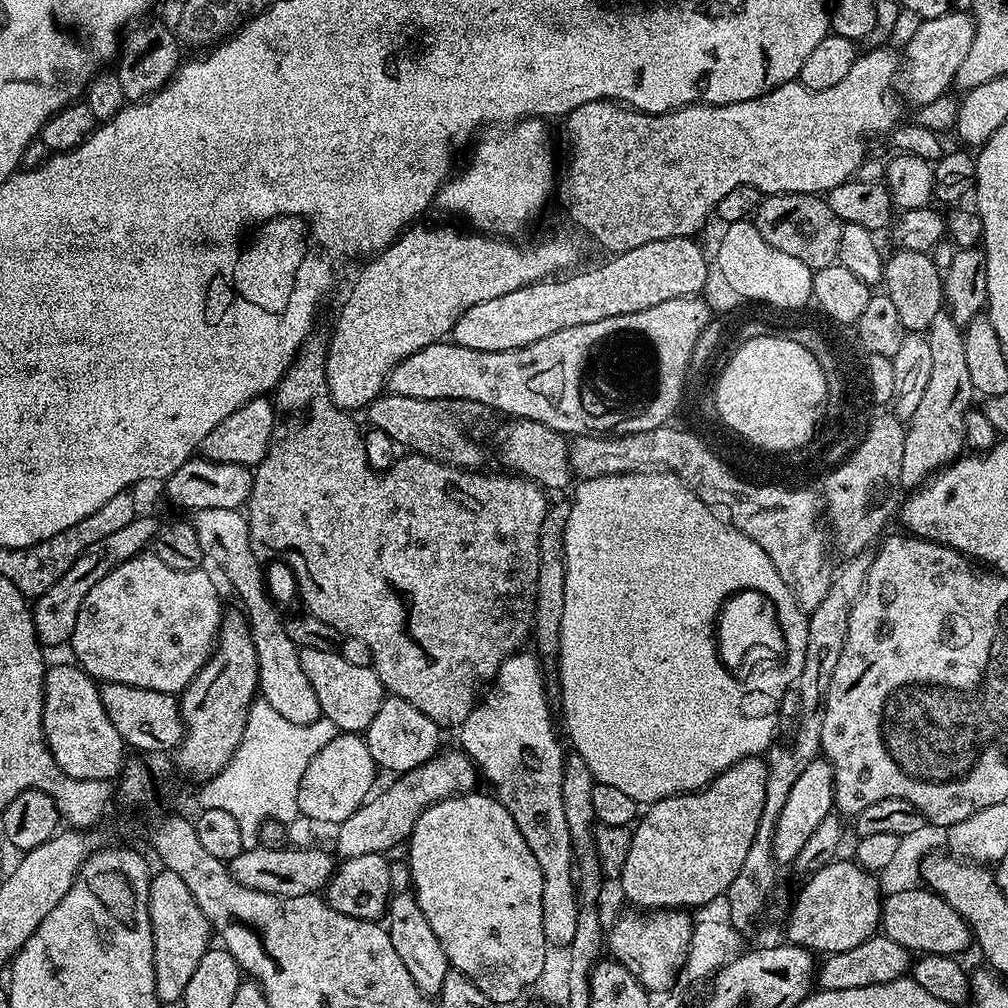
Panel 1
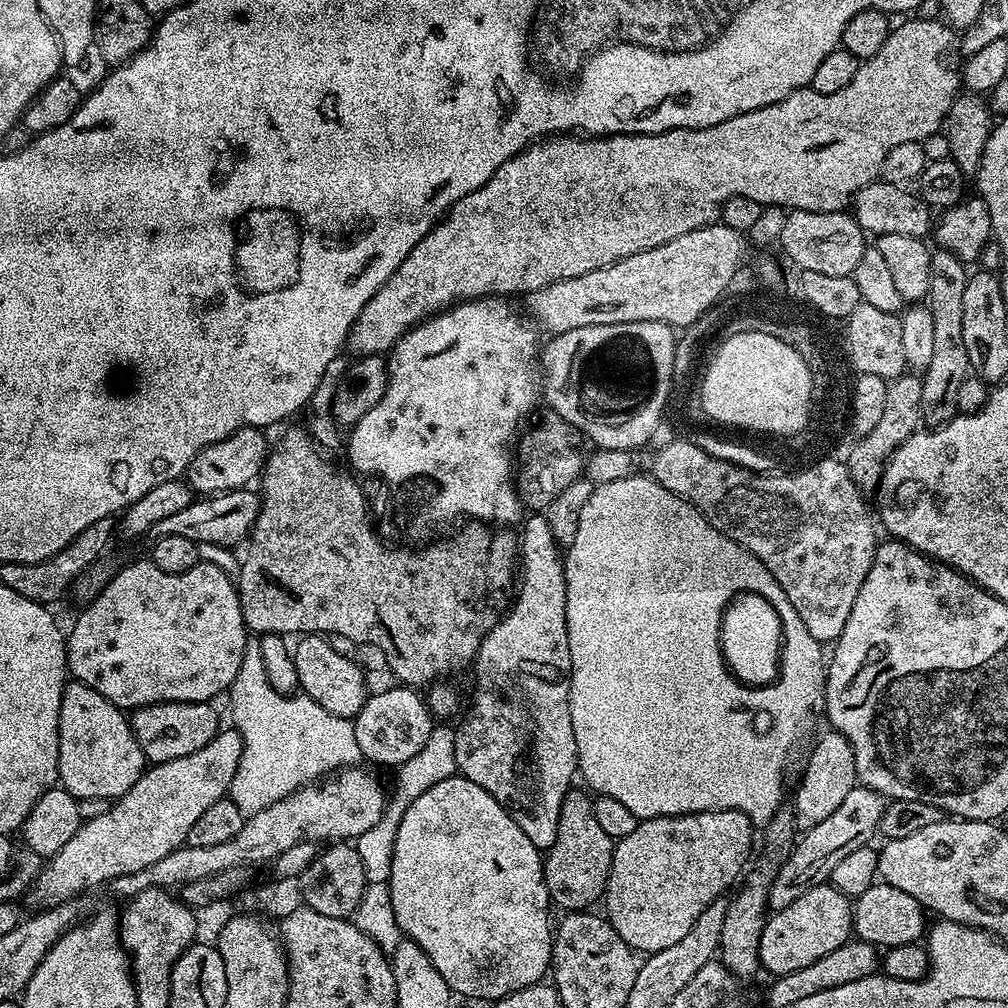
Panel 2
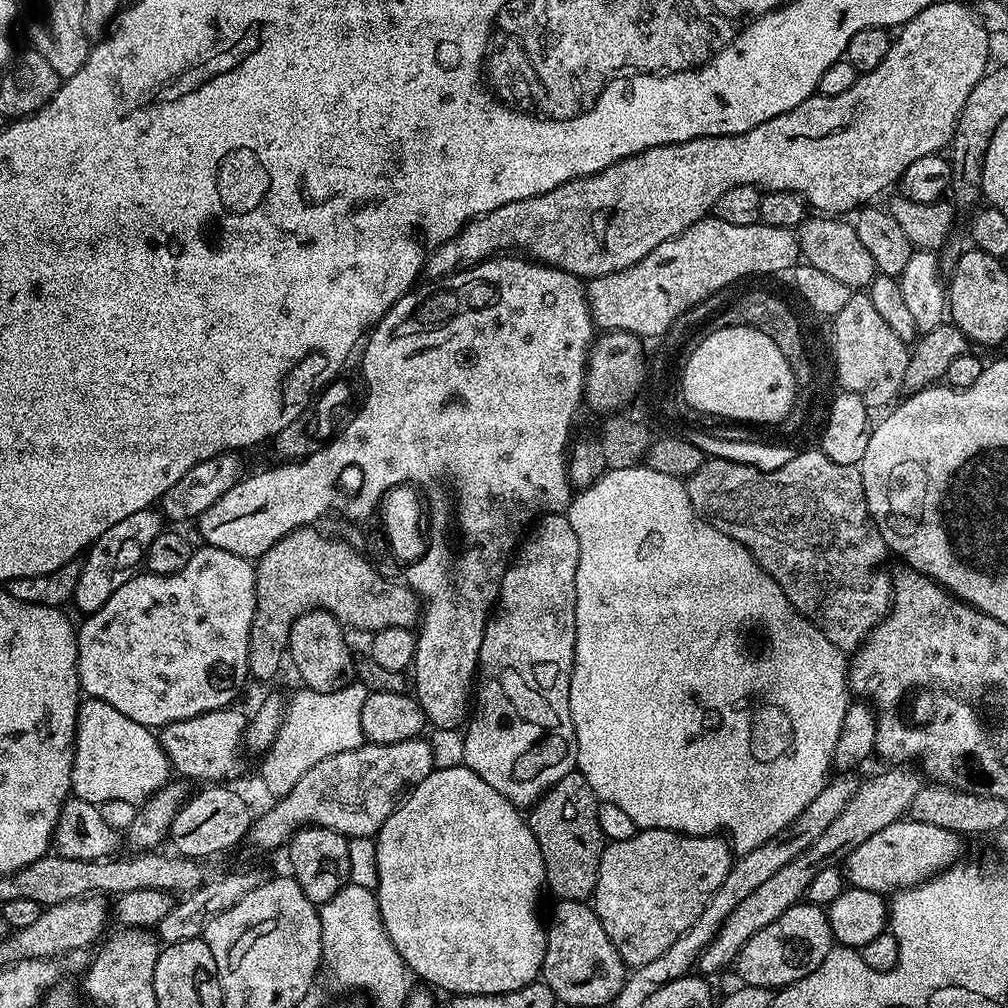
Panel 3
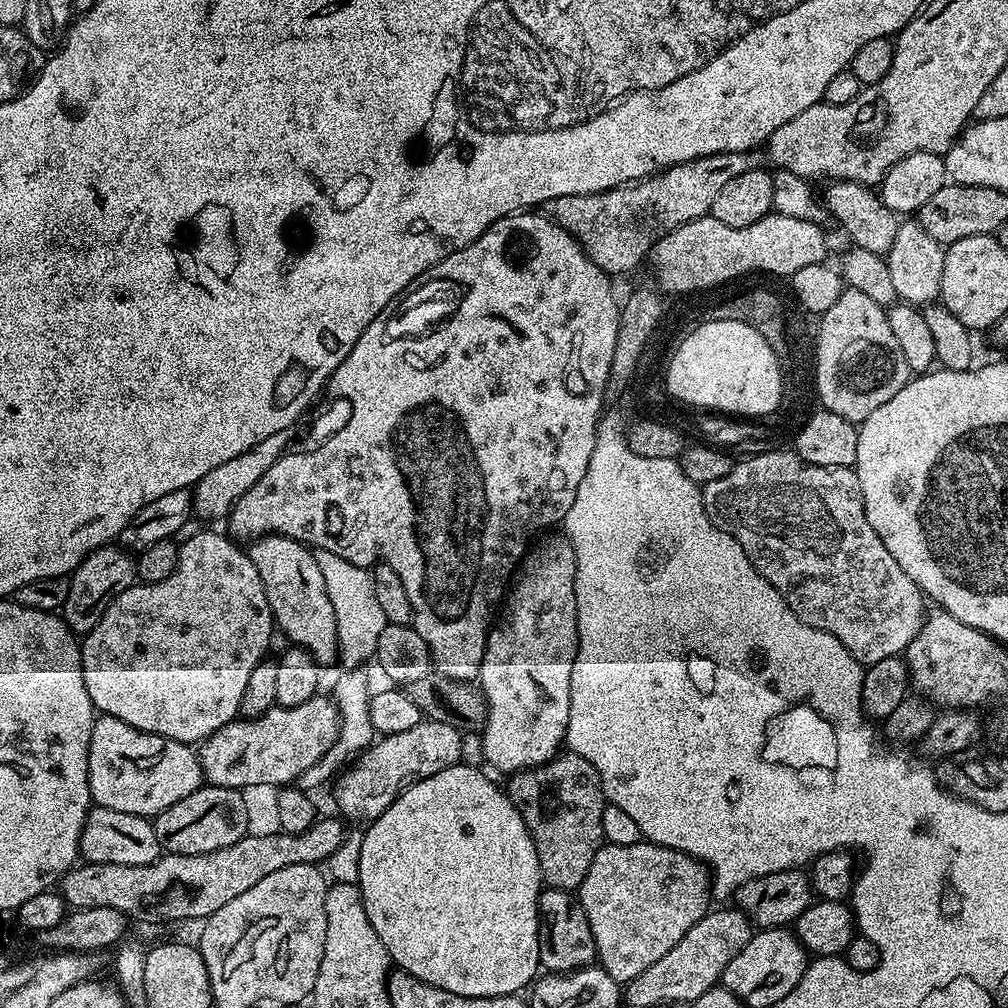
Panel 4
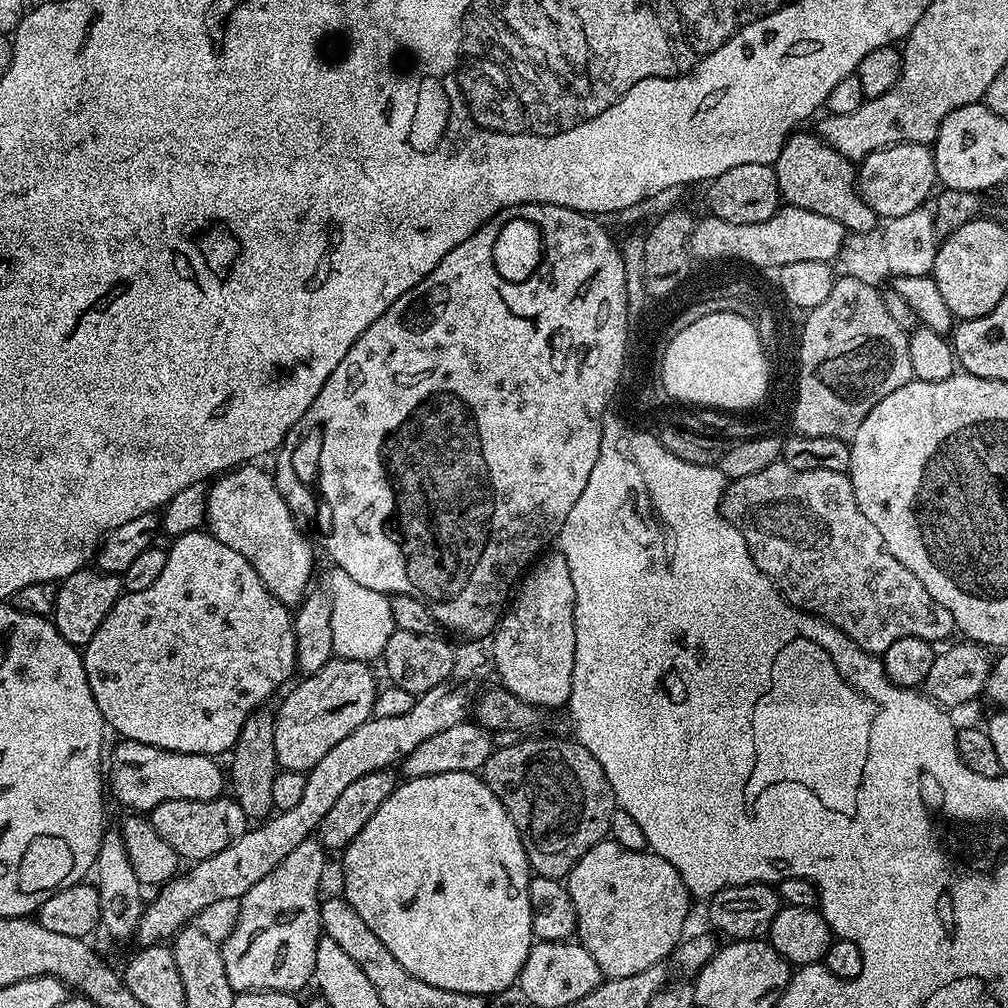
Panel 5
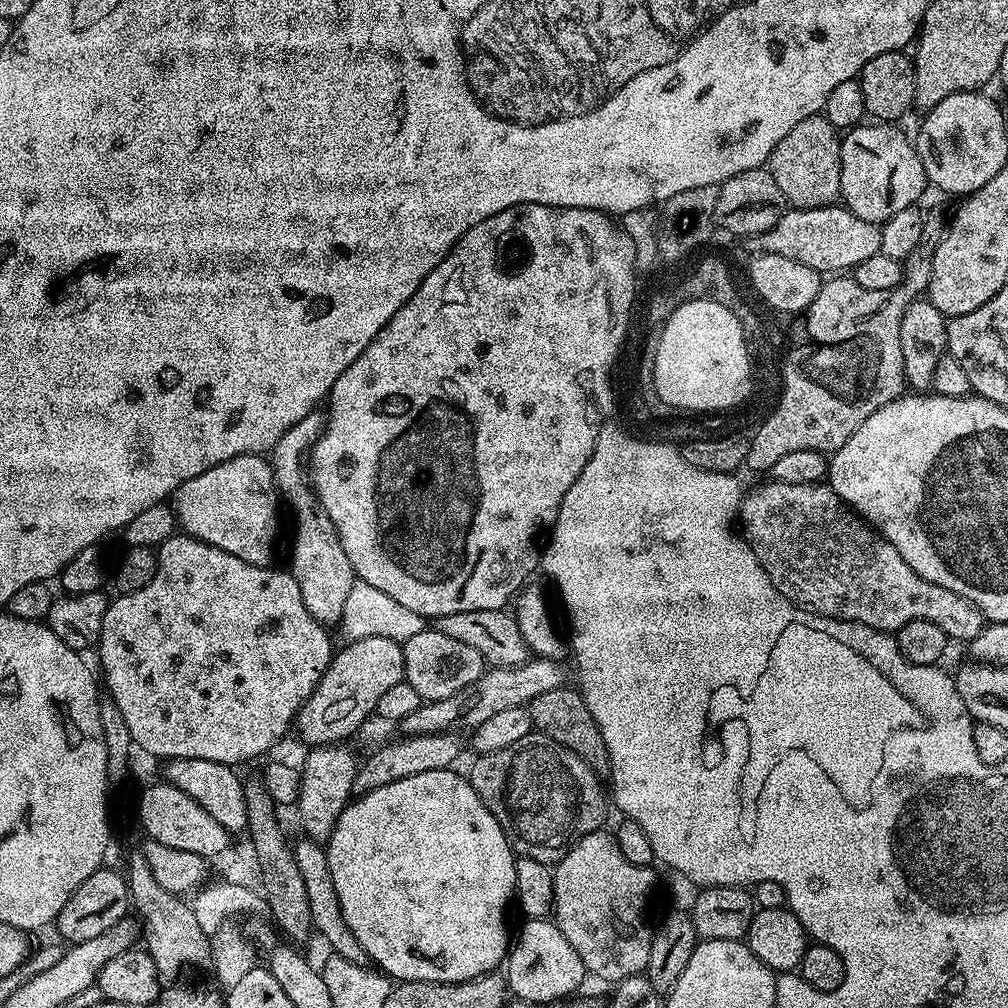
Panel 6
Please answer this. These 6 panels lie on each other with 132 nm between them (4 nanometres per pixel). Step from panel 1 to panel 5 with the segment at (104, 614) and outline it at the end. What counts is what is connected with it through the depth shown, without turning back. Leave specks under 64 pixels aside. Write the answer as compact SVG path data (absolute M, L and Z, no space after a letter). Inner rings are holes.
M207 530L187 532L175 537L171 541L172 548L167 549L168 557L162 575L154 582L154 586L146 586L146 590L124 592L115 606L106 614L102 626L90 638L90 642L83 645L82 655L86 678L90 682L90 690L94 694L94 702L98 702L98 710L102 714L105 725L117 732L117 737L142 742L146 746L154 746L171 752L185 752L186 754L202 754L203 756L219 757L219 752L227 753L236 744L238 734L250 713L263 708L269 703L268 699L291 678L296 666L296 635L294 634L293 613L289 605L283 604L258 578L254 566L242 558L230 546L218 542L218 538Z

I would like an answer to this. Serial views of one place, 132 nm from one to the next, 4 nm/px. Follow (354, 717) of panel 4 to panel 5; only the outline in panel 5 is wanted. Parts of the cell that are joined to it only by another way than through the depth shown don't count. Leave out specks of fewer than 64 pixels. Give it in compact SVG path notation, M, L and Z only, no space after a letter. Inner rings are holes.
M338 567L331 569L332 573L328 576L326 585L327 594L332 599L332 610L330 620L332 632L334 634L334 653L342 660L363 660L365 662L379 661L386 650L386 642L390 642L390 634L397 631L394 616L391 614L391 602L385 593L378 590L369 590L368 587L354 582L346 570Z

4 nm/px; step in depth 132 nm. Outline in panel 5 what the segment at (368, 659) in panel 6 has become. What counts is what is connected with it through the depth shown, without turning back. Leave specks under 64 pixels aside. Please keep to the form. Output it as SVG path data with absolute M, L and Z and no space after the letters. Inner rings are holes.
M334 658L326 662L322 670L312 676L304 676L301 684L281 702L280 708L275 709L276 733L274 746L276 747L276 763L281 769L289 772L309 772L318 761L323 758L336 743L342 742L350 730L362 726L372 716L372 707L376 701L378 683L369 665L363 660L342 660Z

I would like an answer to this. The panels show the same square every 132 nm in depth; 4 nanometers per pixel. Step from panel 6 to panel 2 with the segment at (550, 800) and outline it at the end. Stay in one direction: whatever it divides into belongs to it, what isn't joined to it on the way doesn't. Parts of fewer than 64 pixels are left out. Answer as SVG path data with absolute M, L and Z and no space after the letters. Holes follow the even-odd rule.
M571 790L565 794L558 816L557 840L543 857L549 901L560 910L570 912L591 909L595 905L592 903L603 897L612 865L614 841L598 826L592 809L593 797L584 792Z

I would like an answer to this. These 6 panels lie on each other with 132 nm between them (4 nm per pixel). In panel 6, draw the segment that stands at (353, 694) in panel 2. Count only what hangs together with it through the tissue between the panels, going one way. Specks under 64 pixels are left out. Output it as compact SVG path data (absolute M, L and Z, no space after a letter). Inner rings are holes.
M263 455L230 458L182 482L182 486L178 486L171 497L170 504L175 511L177 525L187 535L194 536L210 546L218 546L218 550L226 550L226 554L234 554L242 558L242 562L250 562L259 568L269 567L275 561L272 559L276 556L276 539L280 536L281 505L278 503L276 483L272 481L272 465Z

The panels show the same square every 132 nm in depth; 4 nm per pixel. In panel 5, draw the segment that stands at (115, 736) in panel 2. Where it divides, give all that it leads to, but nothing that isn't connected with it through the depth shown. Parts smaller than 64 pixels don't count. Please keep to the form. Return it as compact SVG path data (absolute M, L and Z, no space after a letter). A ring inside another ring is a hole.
M121 739L112 752L112 765L107 765L106 780L110 792L120 804L140 814L151 813L162 802L171 800L218 800L226 792L226 772L211 756L171 752L142 742Z

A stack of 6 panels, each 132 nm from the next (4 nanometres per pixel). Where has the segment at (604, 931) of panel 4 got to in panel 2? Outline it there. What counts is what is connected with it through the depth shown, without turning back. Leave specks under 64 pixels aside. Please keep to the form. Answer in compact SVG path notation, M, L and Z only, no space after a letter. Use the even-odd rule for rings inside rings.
M729 808L721 812L695 812L685 816L659 816L658 818L639 821L631 834L626 834L626 838L615 841L608 885L605 886L602 897L603 915L610 922L610 926L614 926L618 938L622 938L622 942L629 944L632 951L637 954L661 952L666 950L666 946L674 946L674 942L679 942L690 931L690 926L694 926L694 922L698 922L698 914L702 914L702 910L706 910L706 906L710 906L710 902L721 899L725 895L724 891L728 887L731 889L741 879L742 873L749 867L748 855L752 852L752 831L754 831L754 825L750 817L738 810L730 810Z

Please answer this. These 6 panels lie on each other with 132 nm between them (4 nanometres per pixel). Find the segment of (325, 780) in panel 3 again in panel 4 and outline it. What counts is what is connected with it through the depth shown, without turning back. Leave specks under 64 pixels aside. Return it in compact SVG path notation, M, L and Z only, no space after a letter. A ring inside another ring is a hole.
M422 718L418 726L410 726L410 730L402 730L402 734L380 736L355 757L356 765L353 768L345 767L335 777L335 811L348 822L376 820L408 785L415 784L422 778L430 778L430 774L438 774L438 770L446 770L461 763L462 754L462 733L459 728L446 726L446 722Z

